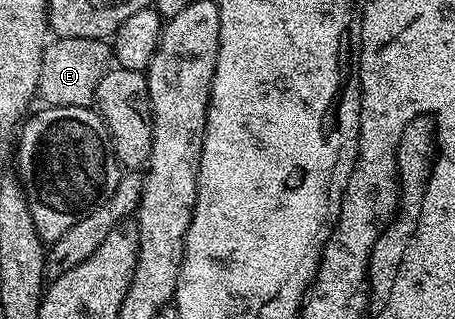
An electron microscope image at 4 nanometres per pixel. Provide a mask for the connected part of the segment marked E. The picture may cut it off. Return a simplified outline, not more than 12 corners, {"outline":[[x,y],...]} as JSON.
{"outline":[[103,39],[46,42],[37,95],[93,107],[111,67]]}

